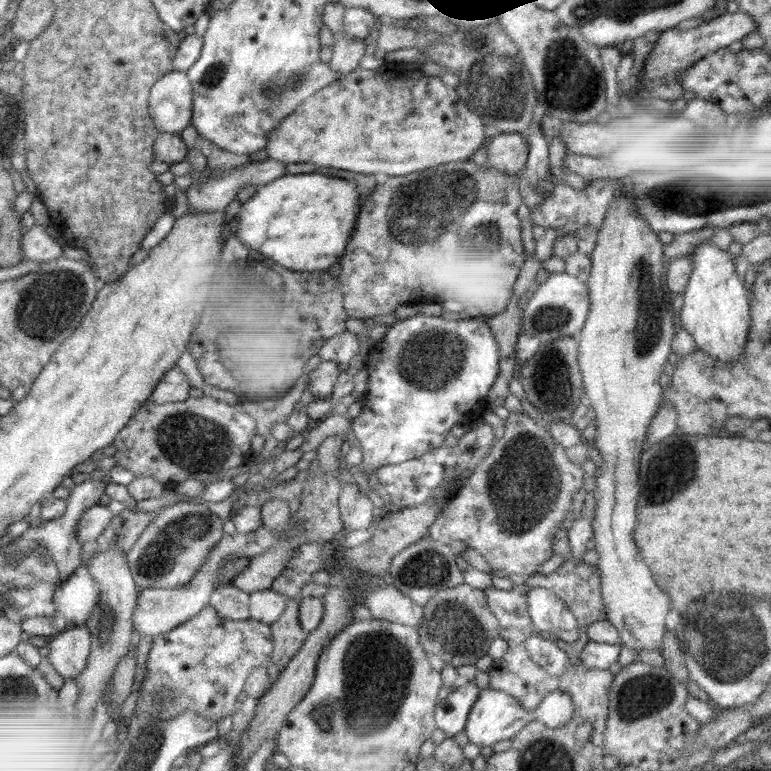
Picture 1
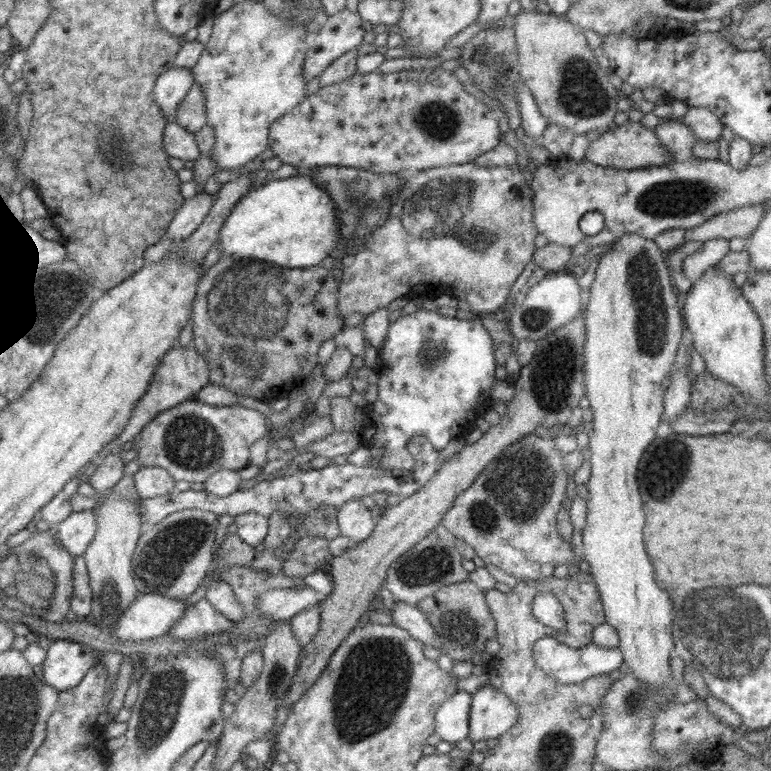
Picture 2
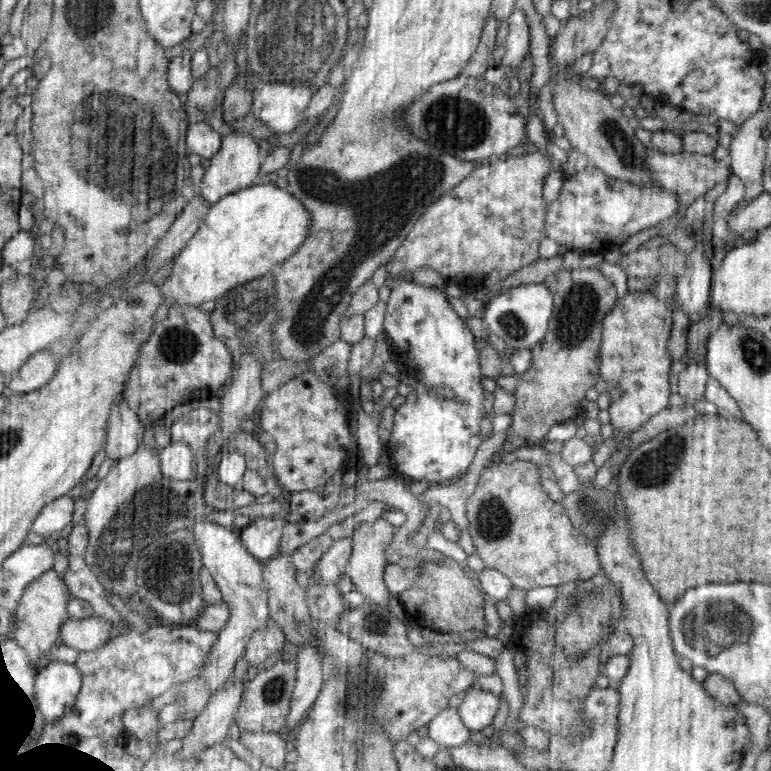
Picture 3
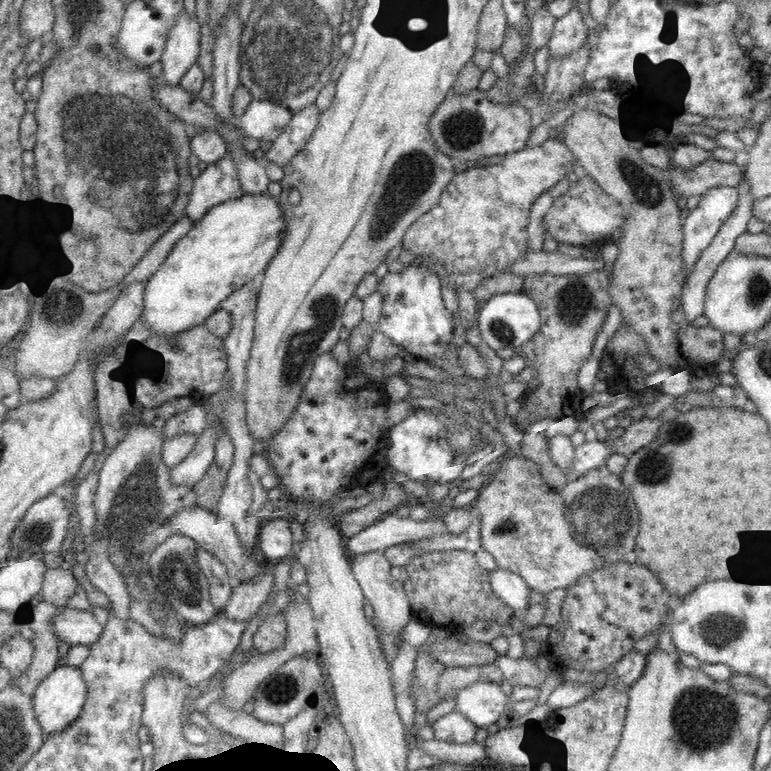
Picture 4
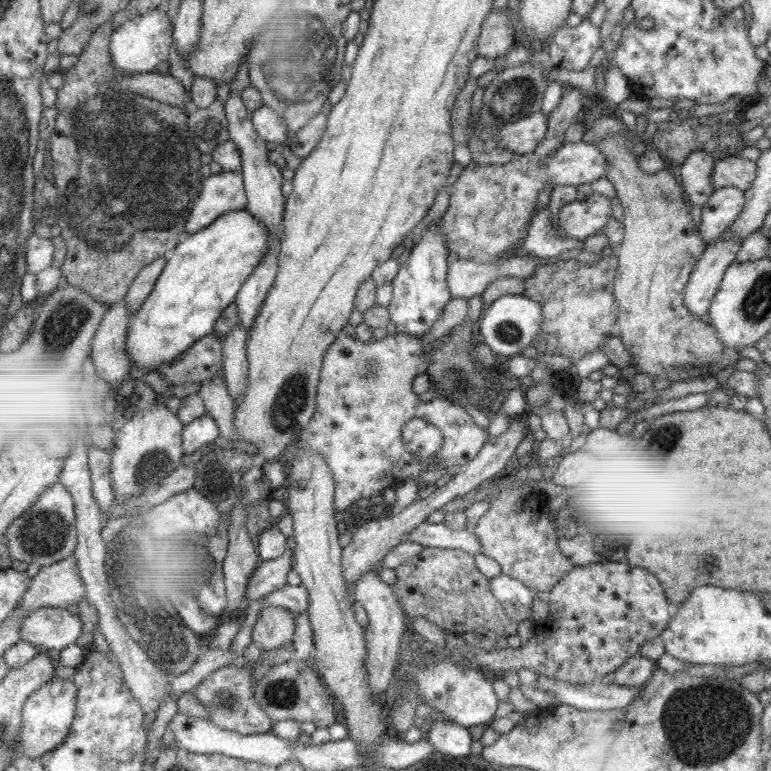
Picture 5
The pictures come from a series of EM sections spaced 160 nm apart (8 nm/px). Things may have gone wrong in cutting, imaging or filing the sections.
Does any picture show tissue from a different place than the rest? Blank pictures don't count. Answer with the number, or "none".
none

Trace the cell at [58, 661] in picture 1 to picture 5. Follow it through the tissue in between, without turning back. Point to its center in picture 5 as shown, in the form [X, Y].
[47, 714]

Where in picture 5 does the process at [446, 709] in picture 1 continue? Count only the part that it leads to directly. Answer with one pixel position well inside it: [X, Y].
[448, 738]

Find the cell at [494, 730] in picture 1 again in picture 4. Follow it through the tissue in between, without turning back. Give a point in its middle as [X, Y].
[482, 703]

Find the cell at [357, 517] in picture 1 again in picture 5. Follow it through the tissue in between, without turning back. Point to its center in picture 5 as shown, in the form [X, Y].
[385, 632]

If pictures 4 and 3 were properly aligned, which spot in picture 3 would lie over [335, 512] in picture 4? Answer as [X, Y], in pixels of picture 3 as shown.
[327, 514]

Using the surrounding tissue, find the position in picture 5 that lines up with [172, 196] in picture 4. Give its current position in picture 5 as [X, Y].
[180, 194]

